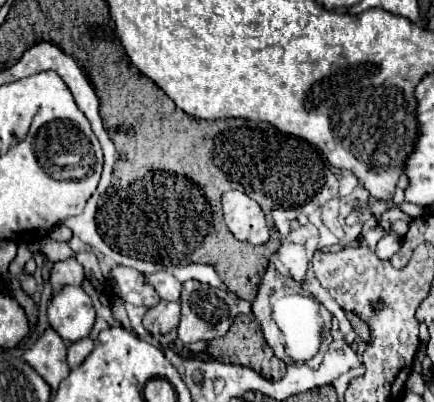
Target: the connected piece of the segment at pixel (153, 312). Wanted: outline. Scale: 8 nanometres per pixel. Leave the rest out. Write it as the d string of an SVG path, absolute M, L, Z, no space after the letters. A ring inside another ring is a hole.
M161 300L155 308L147 310L147 314L143 318L143 326L151 334L167 334L179 326L179 318L181 318L179 302Z

